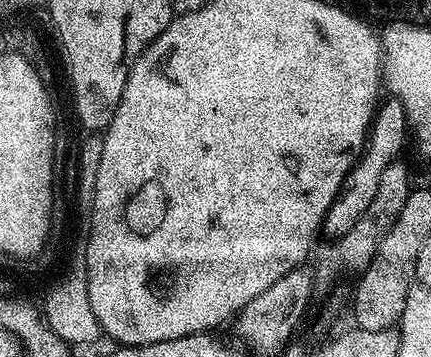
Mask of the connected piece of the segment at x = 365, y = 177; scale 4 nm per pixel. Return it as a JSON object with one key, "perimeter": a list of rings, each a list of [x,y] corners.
{"perimeter":[[[388,97],[385,99],[387,100],[385,102],[383,100],[373,114],[372,125],[363,152],[343,181],[339,195],[331,204],[330,211],[326,213],[326,219],[323,220],[321,236],[329,242],[337,241],[358,223],[363,211],[366,211],[371,200],[374,199],[382,172],[401,156],[400,151],[404,141],[406,145],[408,121],[405,119],[405,108],[402,107],[401,101],[396,98]]]}

